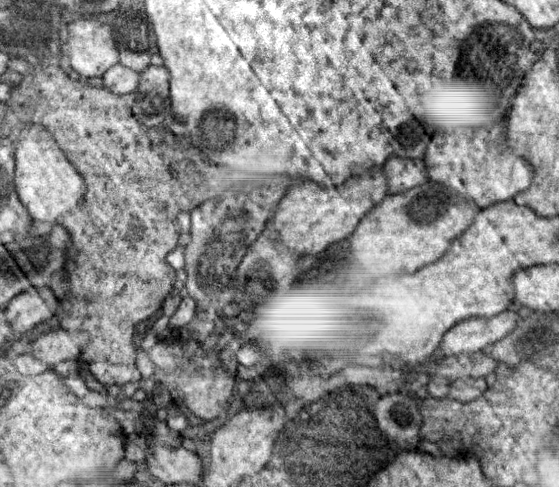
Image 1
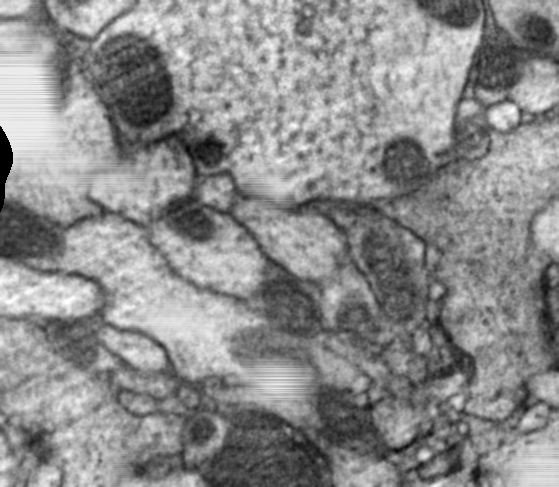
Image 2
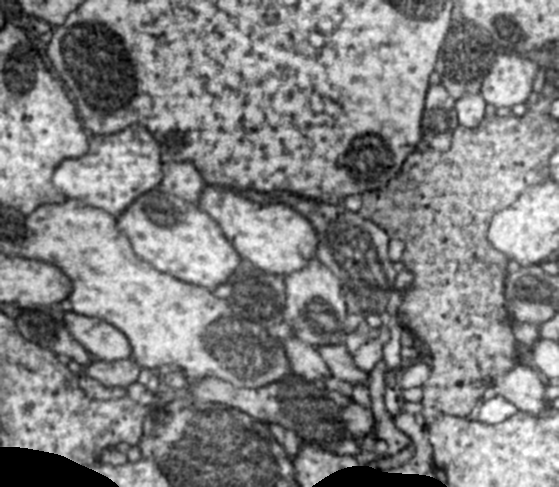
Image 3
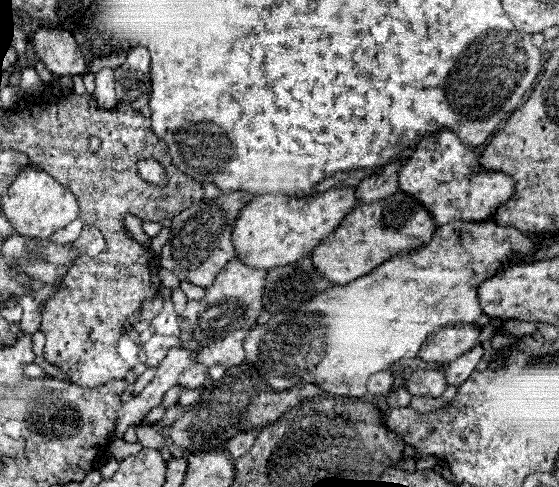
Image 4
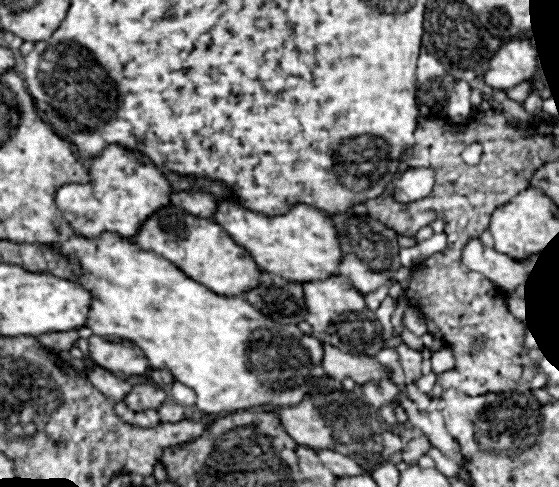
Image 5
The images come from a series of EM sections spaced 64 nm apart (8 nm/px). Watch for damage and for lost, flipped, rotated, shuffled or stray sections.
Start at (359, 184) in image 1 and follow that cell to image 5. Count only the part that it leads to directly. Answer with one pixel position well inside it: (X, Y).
(300, 246)

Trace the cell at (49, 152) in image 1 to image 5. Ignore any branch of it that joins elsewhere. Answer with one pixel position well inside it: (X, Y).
(528, 224)

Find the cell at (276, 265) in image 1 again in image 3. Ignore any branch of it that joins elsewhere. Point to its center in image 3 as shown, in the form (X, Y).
(315, 308)

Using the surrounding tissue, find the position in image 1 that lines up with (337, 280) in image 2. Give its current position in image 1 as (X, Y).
(275, 255)

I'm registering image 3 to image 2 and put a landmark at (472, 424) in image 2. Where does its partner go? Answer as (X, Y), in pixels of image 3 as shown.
(429, 416)

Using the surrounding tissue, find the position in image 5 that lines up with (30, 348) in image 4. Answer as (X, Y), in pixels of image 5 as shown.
(533, 360)

